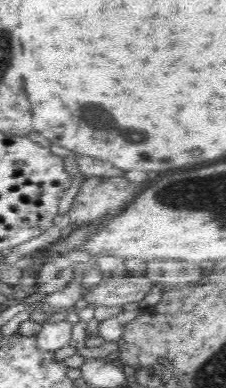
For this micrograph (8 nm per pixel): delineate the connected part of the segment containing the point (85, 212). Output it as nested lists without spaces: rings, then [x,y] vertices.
[[[85,177],[68,210],[70,222],[83,225],[113,210],[127,208],[141,192],[141,184],[127,177]]]

